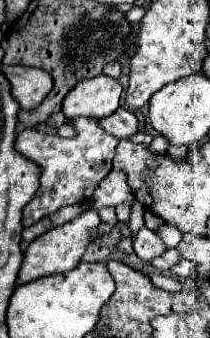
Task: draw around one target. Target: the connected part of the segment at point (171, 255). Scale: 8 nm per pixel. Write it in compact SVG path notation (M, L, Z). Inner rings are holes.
M166 250L162 256L158 256L158 258L154 258L152 260L152 264L156 266L156 270L170 270L176 262L180 262L182 258L180 258L180 254L178 254L178 250Z

